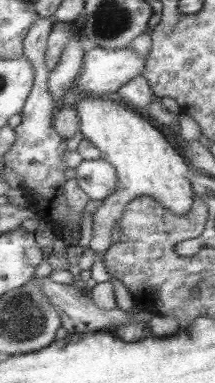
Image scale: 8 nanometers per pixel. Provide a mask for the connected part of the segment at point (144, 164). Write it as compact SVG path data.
M93 95L77 103L81 114L82 132L104 153L119 171L121 185L117 193L109 196L93 214L93 239L91 247L101 258L106 259L113 245L113 231L125 218L128 205L141 197L153 197L169 207L177 215L187 215L196 202L195 187L191 182L193 165L185 155L175 149L167 135L145 119L146 112L123 103L120 99Z

